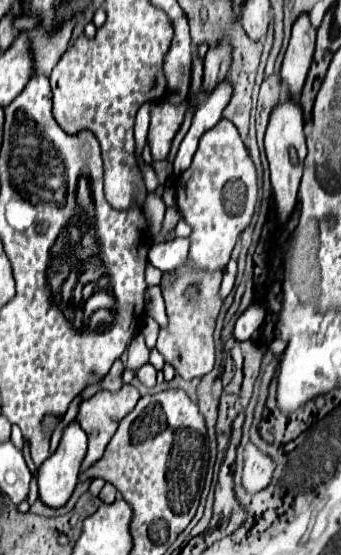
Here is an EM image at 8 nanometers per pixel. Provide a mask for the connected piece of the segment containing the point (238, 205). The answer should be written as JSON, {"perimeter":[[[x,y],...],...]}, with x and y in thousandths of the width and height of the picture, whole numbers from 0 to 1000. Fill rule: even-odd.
{"perimeter":[[[648,216],[584,256],[566,295],[519,321],[519,375],[560,407],[554,465],[589,486],[654,486],[701,422],[736,400],[754,364],[754,321],[742,288],[713,263],[695,231]]]}

